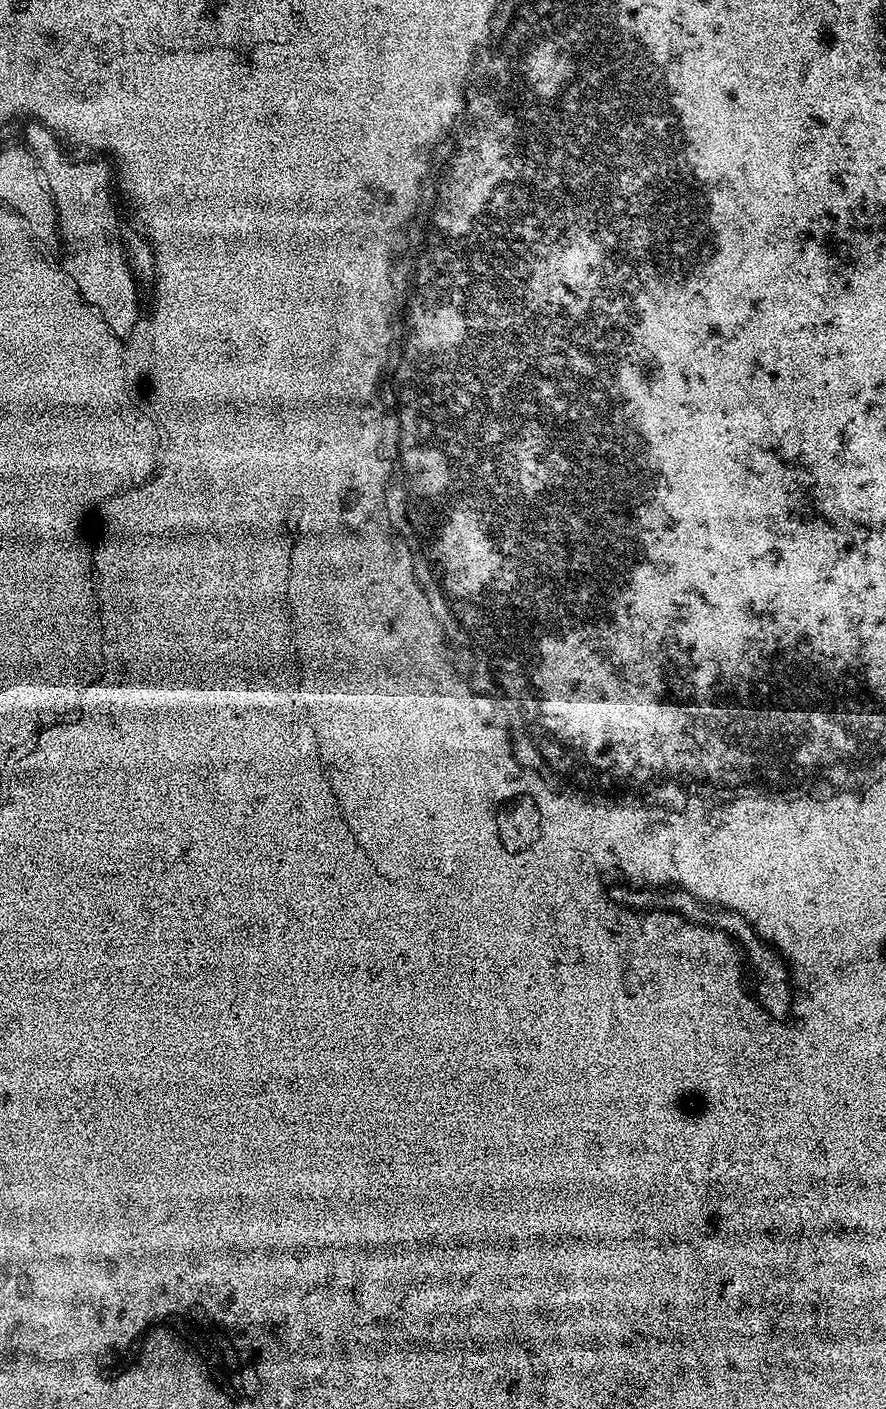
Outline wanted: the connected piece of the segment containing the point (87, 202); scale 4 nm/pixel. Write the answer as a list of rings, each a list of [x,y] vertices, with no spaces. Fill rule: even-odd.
[[[25,124],[28,125],[22,131],[23,143],[36,156],[56,207],[59,255],[64,275],[76,287],[85,305],[93,310],[99,309],[100,300],[116,300],[112,304],[112,312],[116,316],[107,317],[106,323],[109,332],[124,338],[136,328],[136,319],[140,316],[140,292],[136,289],[132,268],[124,257],[124,244],[120,241],[120,212],[116,209],[113,165],[104,158],[75,160],[64,153],[65,145],[58,142],[56,133],[45,124]],[[64,172],[72,173],[65,184],[60,184],[64,180]],[[92,172],[100,172],[100,180],[92,176]]]

